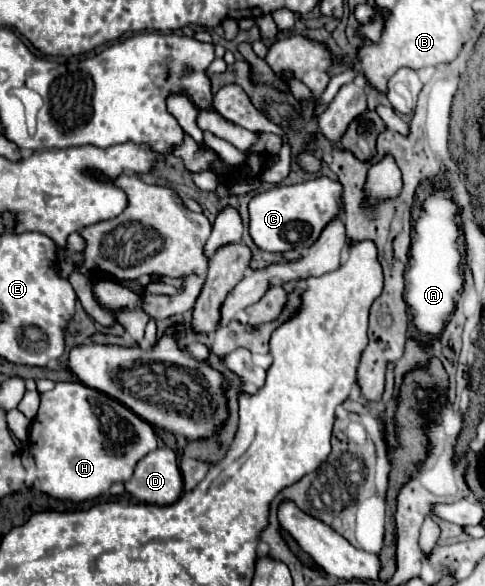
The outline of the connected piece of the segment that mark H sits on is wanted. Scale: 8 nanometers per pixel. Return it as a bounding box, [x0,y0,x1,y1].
[30,381,158,499]

